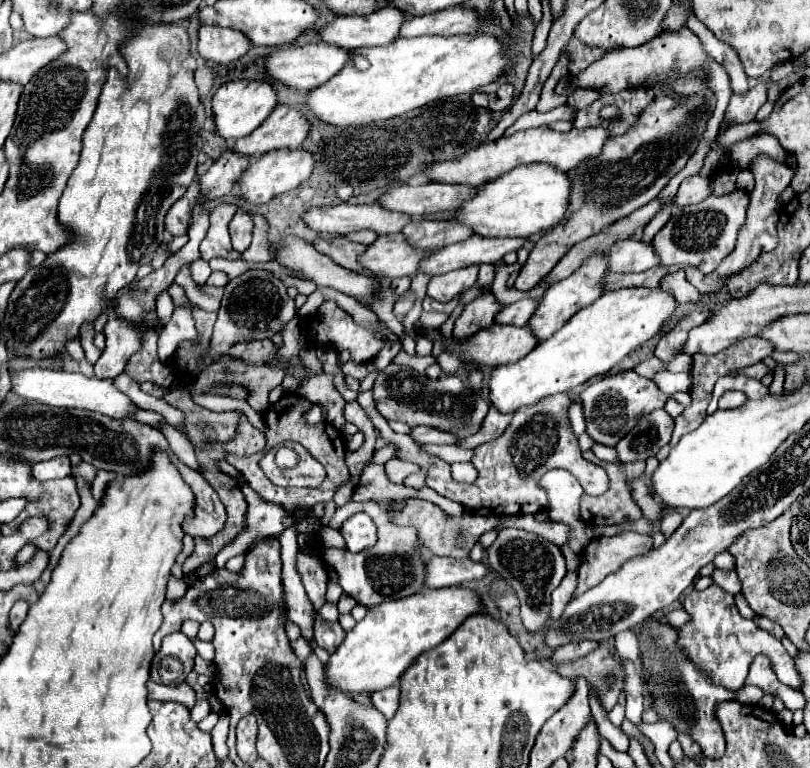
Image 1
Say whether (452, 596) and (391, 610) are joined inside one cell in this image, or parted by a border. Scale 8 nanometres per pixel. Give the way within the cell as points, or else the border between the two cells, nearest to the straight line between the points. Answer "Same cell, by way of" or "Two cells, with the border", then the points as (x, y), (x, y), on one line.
Same cell, by way of (426, 619)

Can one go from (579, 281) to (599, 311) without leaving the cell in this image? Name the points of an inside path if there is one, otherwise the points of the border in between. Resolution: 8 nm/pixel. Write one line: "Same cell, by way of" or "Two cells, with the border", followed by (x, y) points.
Two cells, with the border (538, 342), (546, 341), (549, 337), (552, 337), (575, 313), (578, 313), (583, 307), (594, 303), (602, 294)

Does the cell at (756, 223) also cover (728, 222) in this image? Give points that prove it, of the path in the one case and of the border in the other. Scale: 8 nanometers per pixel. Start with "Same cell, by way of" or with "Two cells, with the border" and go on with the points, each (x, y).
Two cells, with the border (723, 262), (723, 259), (726, 259), (727, 255), (730, 255), (731, 251), (735, 249), (738, 232), (745, 224), (746, 212), (750, 203), (750, 193)

